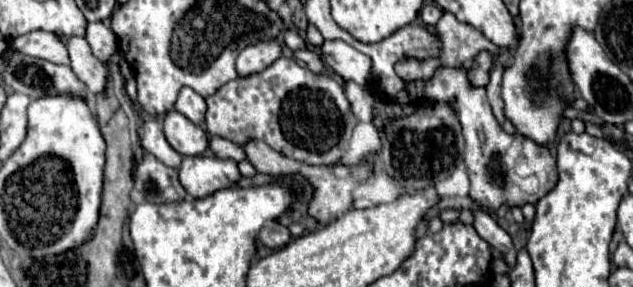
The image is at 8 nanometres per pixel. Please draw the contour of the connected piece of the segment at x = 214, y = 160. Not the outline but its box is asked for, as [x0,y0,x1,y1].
[179,157,241,199]

